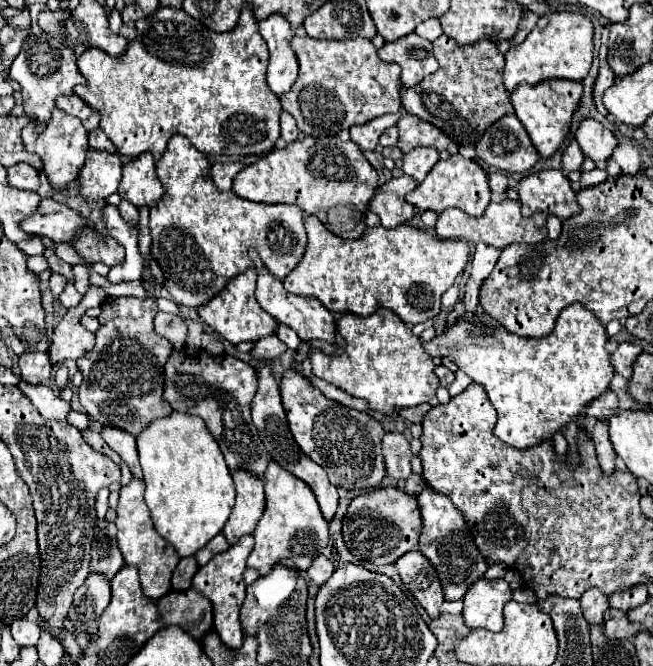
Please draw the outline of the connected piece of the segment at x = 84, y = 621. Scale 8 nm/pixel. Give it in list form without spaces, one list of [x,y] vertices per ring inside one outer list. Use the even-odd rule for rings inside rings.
[[[89,575],[85,585],[75,591],[73,607],[69,609],[69,619],[75,627],[75,633],[87,633],[89,637],[97,637],[99,617],[111,601],[111,587],[107,579],[101,575]]]

